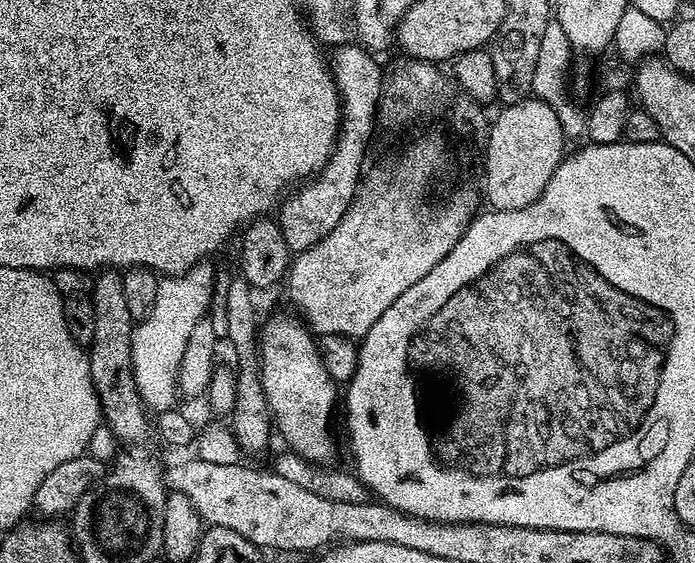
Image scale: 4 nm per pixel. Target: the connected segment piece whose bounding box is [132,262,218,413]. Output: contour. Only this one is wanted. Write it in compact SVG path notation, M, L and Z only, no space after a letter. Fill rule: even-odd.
M201 262L185 272L161 279L154 310L150 310L146 319L135 325L132 334L132 373L141 400L149 409L156 408L157 413L171 409L177 403L180 363L186 342L190 339L190 330L194 330L194 322L209 311L218 268L216 264L208 263L212 262Z

